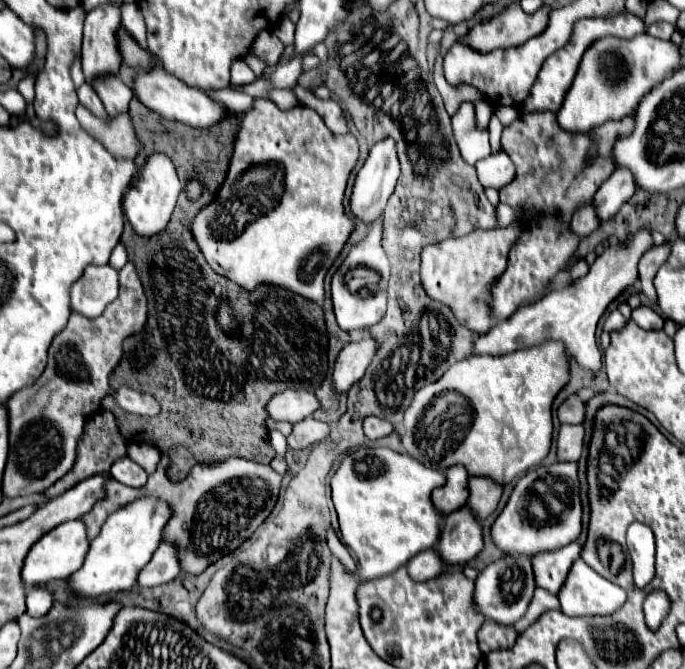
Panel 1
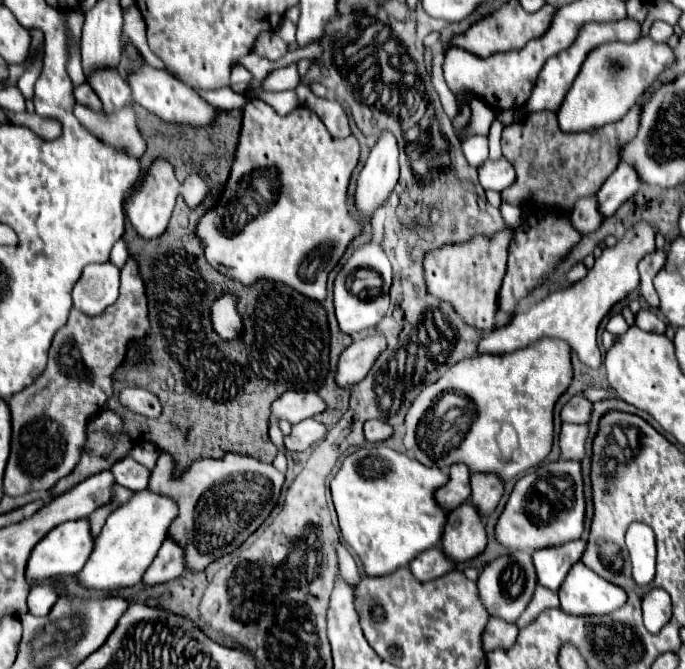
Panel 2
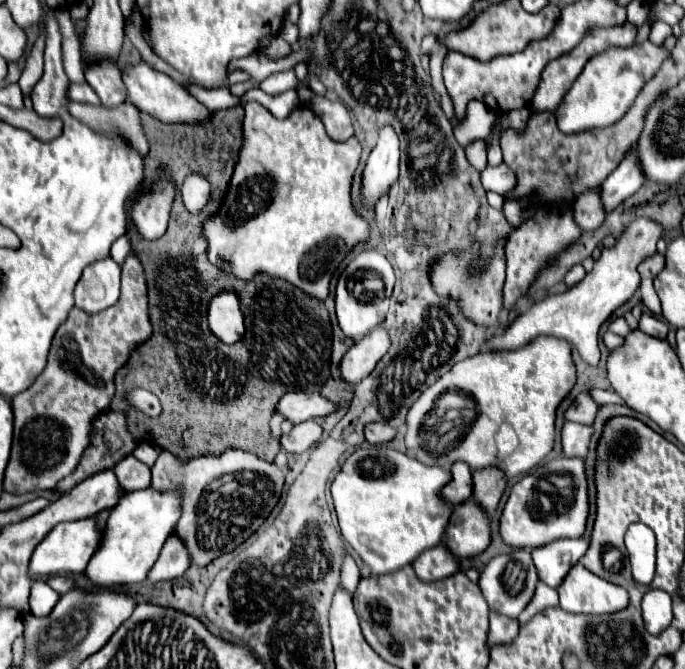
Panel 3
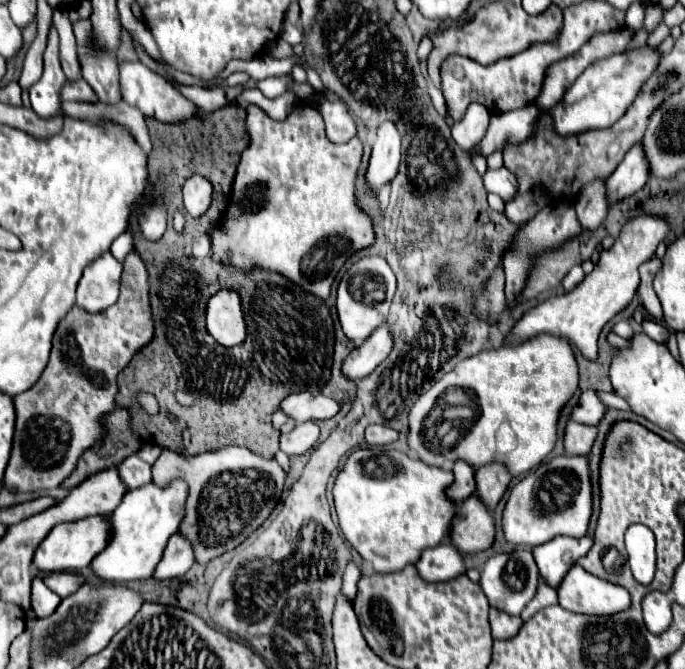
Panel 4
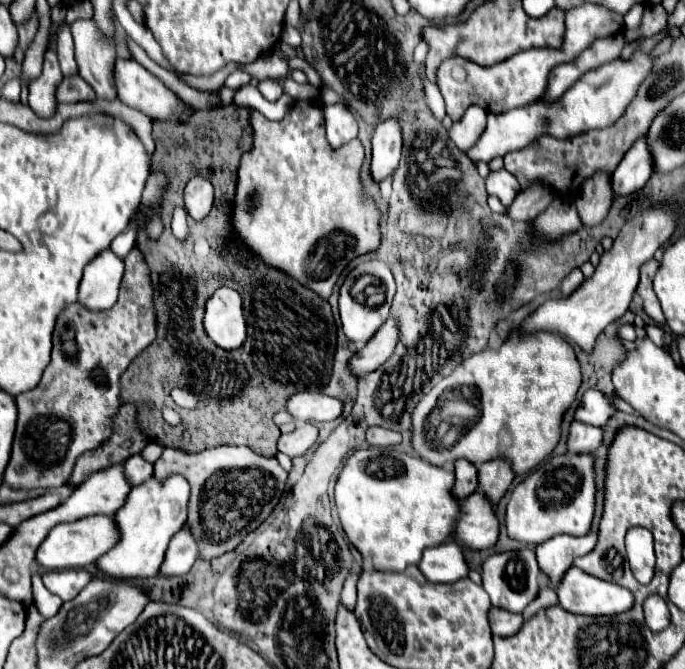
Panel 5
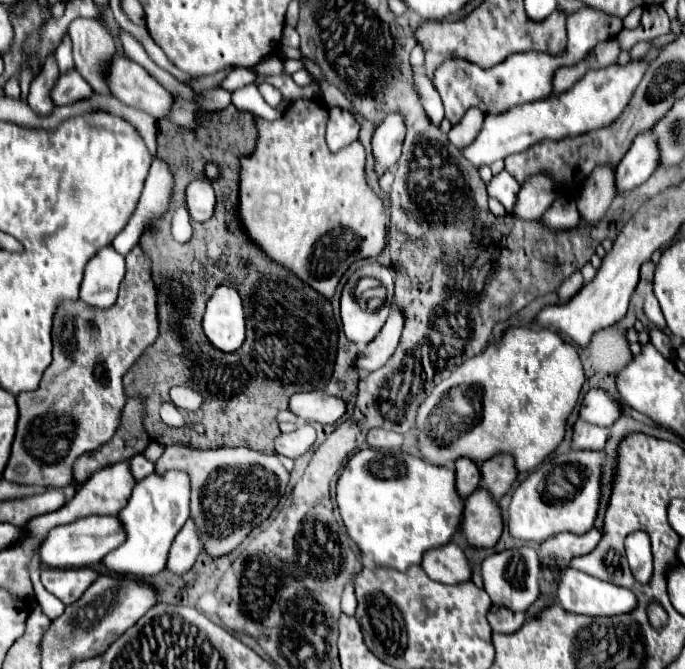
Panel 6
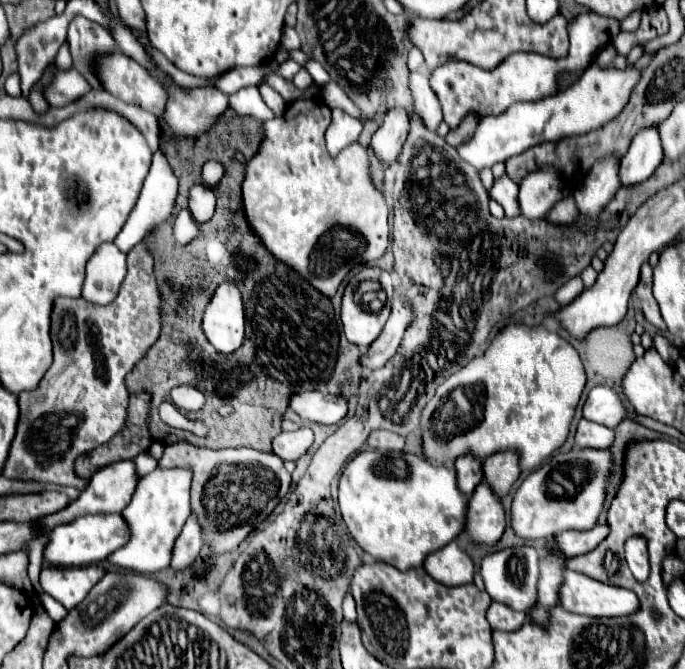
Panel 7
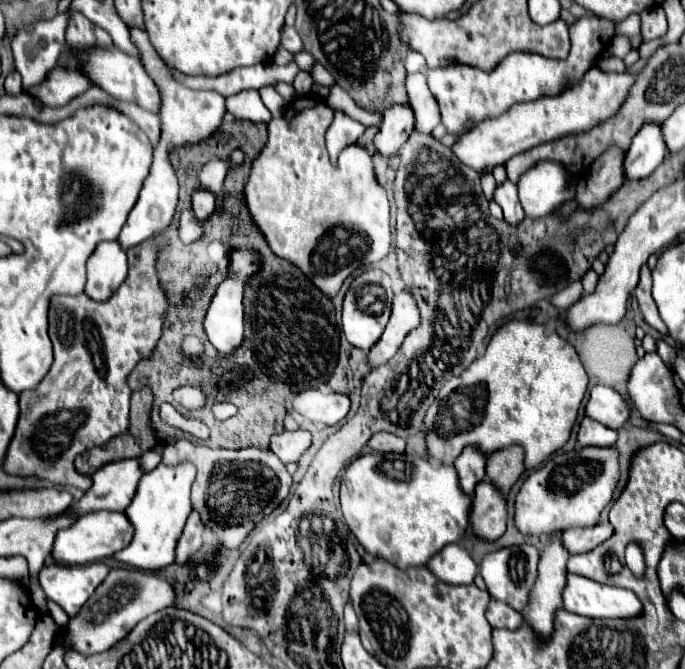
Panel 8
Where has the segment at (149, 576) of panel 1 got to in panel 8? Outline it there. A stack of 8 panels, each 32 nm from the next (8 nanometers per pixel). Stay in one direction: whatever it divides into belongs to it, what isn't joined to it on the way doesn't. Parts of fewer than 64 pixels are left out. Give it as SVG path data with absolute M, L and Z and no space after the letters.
M192 510L192 514L188 516L186 528L182 532L182 538L176 546L176 564L186 564L190 560L192 554L196 554L202 546L202 532L204 532L204 522L200 520L200 514L196 510Z

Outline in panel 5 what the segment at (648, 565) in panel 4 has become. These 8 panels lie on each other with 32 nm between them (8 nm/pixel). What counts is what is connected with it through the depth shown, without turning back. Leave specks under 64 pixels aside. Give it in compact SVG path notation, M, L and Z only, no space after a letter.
M632 528L626 534L626 554L634 578L648 584L654 576L654 544L652 534L644 528Z

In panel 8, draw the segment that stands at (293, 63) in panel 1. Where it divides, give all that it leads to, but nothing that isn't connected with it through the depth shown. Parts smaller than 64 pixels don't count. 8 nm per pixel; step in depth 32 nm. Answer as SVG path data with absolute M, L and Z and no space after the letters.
M262 88L260 90L260 96L262 96L262 102L266 104L266 108L272 112L272 118L284 114L286 102L282 100L282 96L274 88Z

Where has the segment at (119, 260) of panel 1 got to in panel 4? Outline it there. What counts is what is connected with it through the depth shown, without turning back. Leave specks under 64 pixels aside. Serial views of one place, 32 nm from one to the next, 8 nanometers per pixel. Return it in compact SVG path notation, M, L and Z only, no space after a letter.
M126 230L124 234L120 234L120 236L112 242L110 252L116 256L116 260L120 260L120 262L122 262L130 250L132 250L132 232L130 232L130 230Z

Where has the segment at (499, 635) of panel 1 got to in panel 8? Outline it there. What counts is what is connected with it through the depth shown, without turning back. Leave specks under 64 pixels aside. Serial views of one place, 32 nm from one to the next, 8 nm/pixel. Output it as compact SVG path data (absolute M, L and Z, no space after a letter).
M492 600L486 608L486 618L490 622L492 628L506 628L506 630L516 630L522 626L522 616L520 612L516 612L514 608L510 608L508 604L500 602L500 600Z

